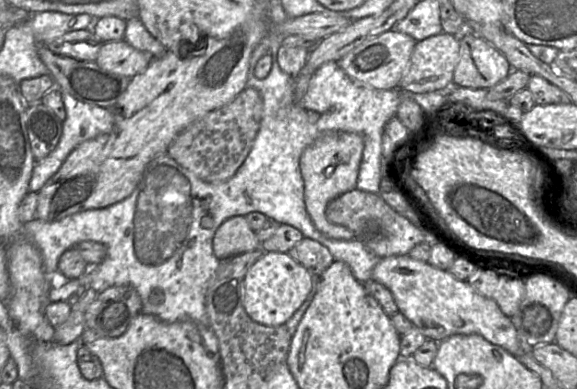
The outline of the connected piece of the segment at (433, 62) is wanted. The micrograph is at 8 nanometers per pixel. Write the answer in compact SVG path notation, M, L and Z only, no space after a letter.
M442 32L418 41L399 84L399 89L413 93L429 93L446 88L453 82L454 70L459 56L460 40L455 35Z

